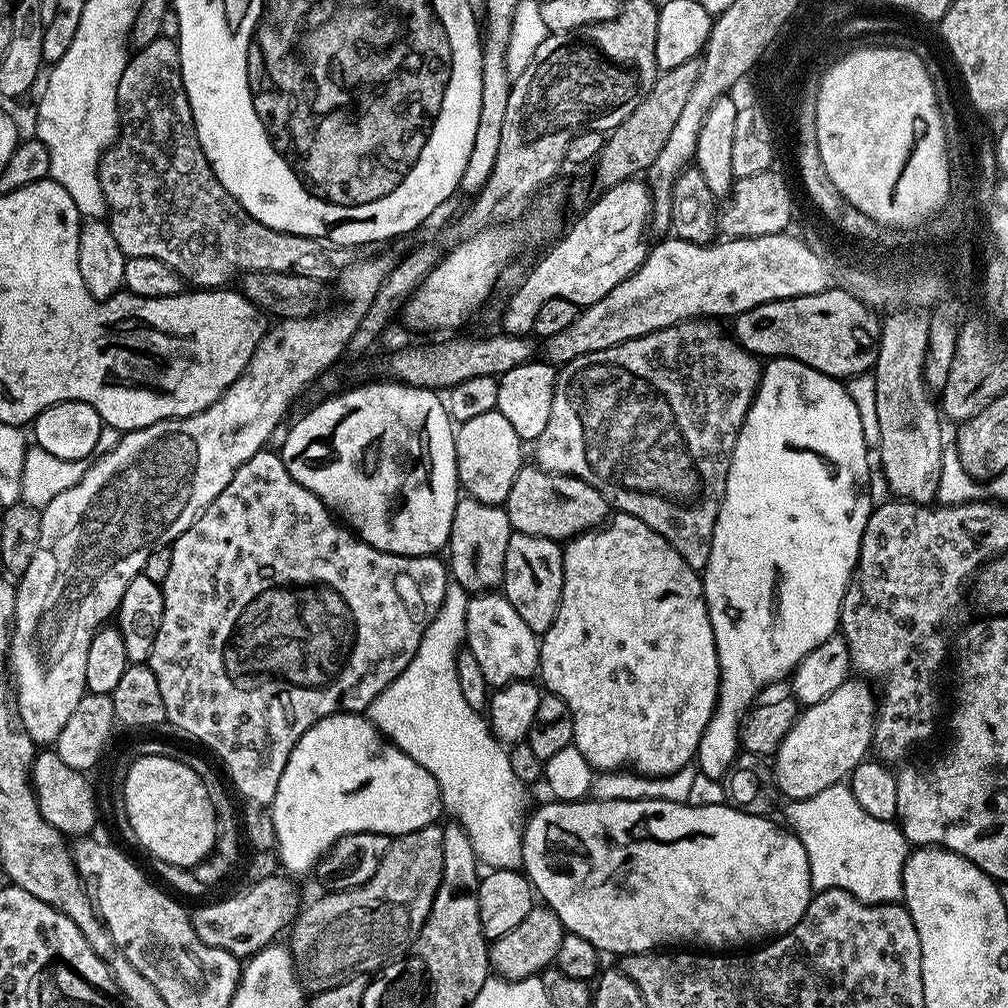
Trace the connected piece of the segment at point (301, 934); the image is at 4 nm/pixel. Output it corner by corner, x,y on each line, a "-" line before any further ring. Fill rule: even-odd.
434,823
422,830
395,837
389,843
382,862
378,862
378,870
374,870
374,878
370,878
370,882
341,892
325,891
320,894
324,896
318,897
313,904
299,909
290,928
292,941
287,941
286,947
292,954
296,976
305,993
330,990
330,986
338,986
350,976
379,973
385,964
400,959
408,951
412,939
420,933
430,914
434,894
442,882
443,833
443,827

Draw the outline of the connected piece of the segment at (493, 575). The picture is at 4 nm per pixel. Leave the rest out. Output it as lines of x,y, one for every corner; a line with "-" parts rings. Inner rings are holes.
470,495
457,500
454,522
450,526
446,545
446,567
455,584
462,586
470,594
499,589
504,583
506,546
512,534
507,507
478,502

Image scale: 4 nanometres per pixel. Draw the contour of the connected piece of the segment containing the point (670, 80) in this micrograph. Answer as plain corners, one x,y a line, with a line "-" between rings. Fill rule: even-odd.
694,59
682,62
682,66
661,71
638,106
634,106
631,114
617,128
607,133
600,155
594,161
597,189
612,188
624,180
647,173
654,158
658,158
662,142
666,142
667,135
674,128
674,122
678,122
678,117
682,114
686,98
690,95
694,82
698,82
699,69
699,59

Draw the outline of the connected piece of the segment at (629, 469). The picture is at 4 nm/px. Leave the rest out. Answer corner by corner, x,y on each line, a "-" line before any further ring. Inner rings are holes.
712,318
698,320
683,320
669,328
654,330
642,338
634,338
622,342
618,346
610,346
606,350
598,350
594,354
582,354
569,364
563,365
556,373
556,389
550,402
550,418
546,421
546,430
538,434
534,441
536,448
535,463
549,472
557,472
563,476
577,476
582,482
594,486
608,499
609,505
615,511
634,514
634,518
642,518
650,530
662,534
682,554
682,558
694,569
702,570
710,558
712,531
718,518
720,502
724,499
726,478
732,461
732,451
736,445
738,434
742,430
742,422
750,410
756,389
760,387
762,364
752,353
747,352
742,345
727,331
719,328

